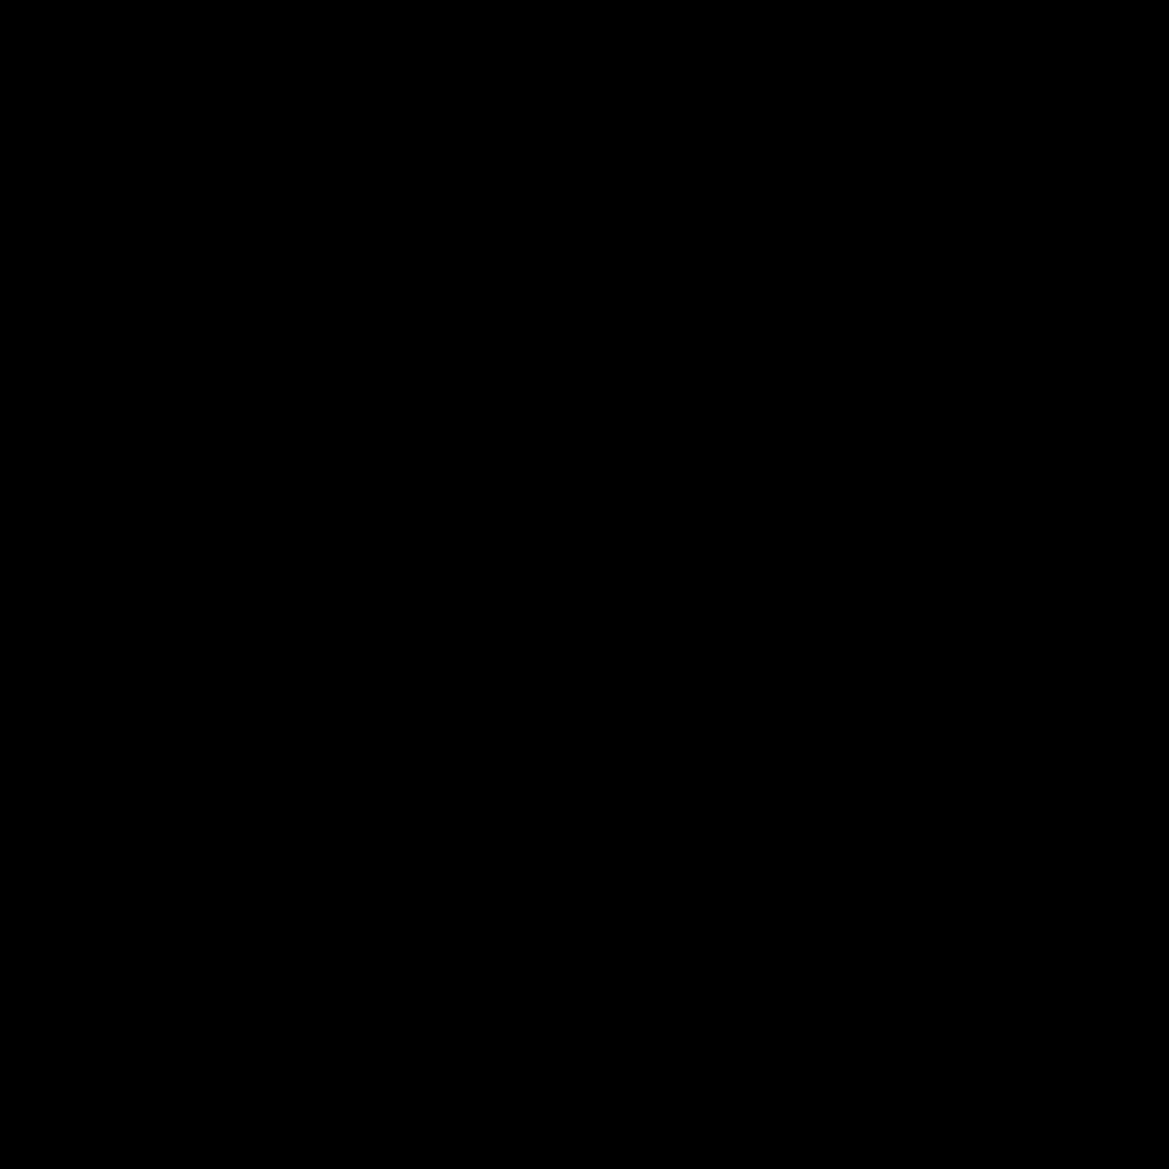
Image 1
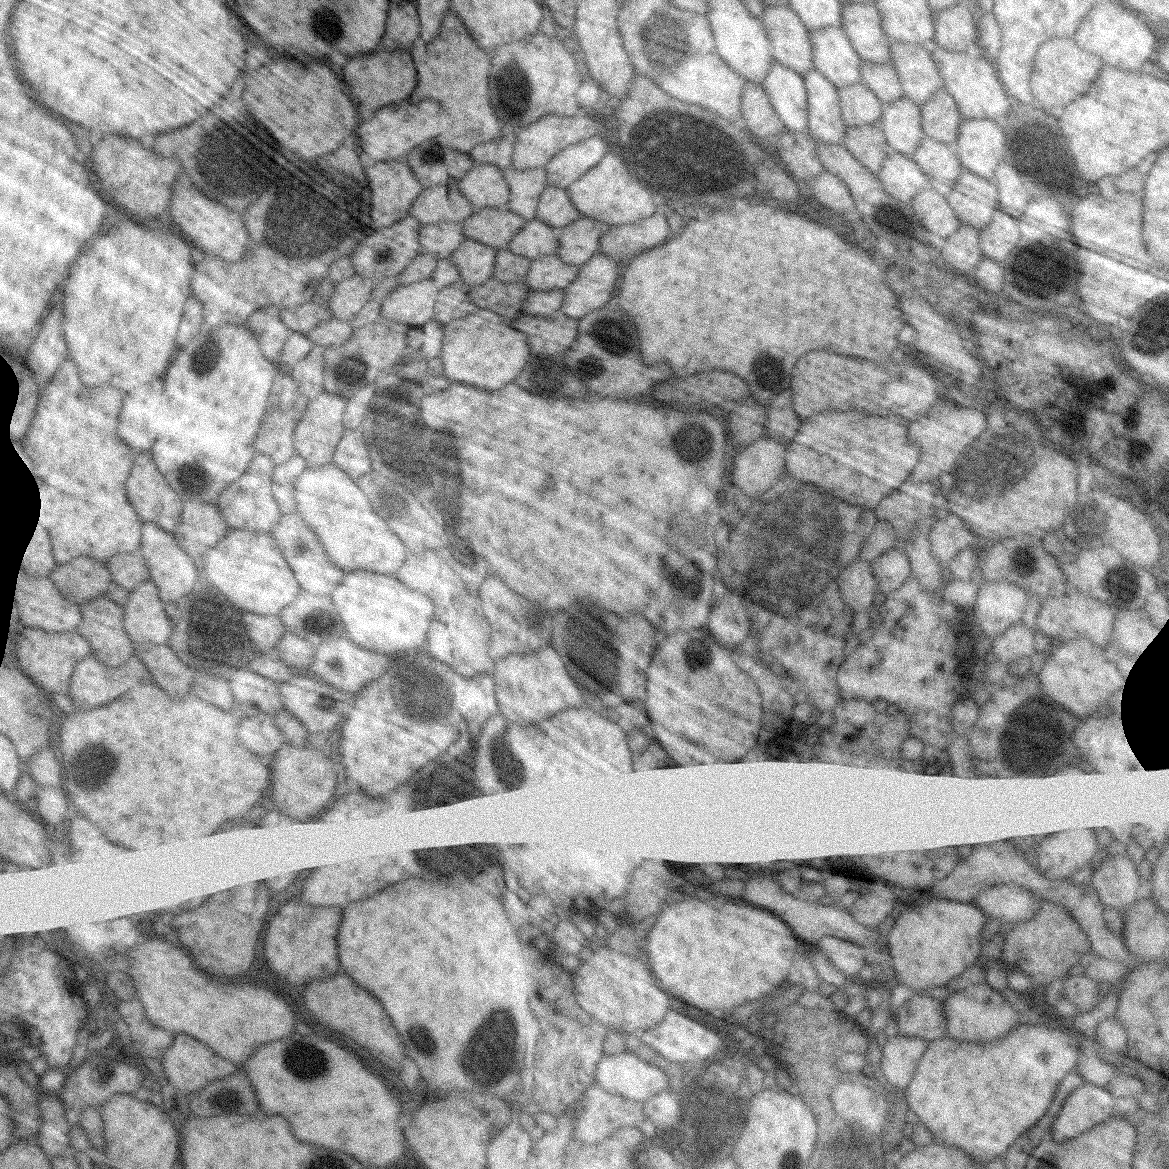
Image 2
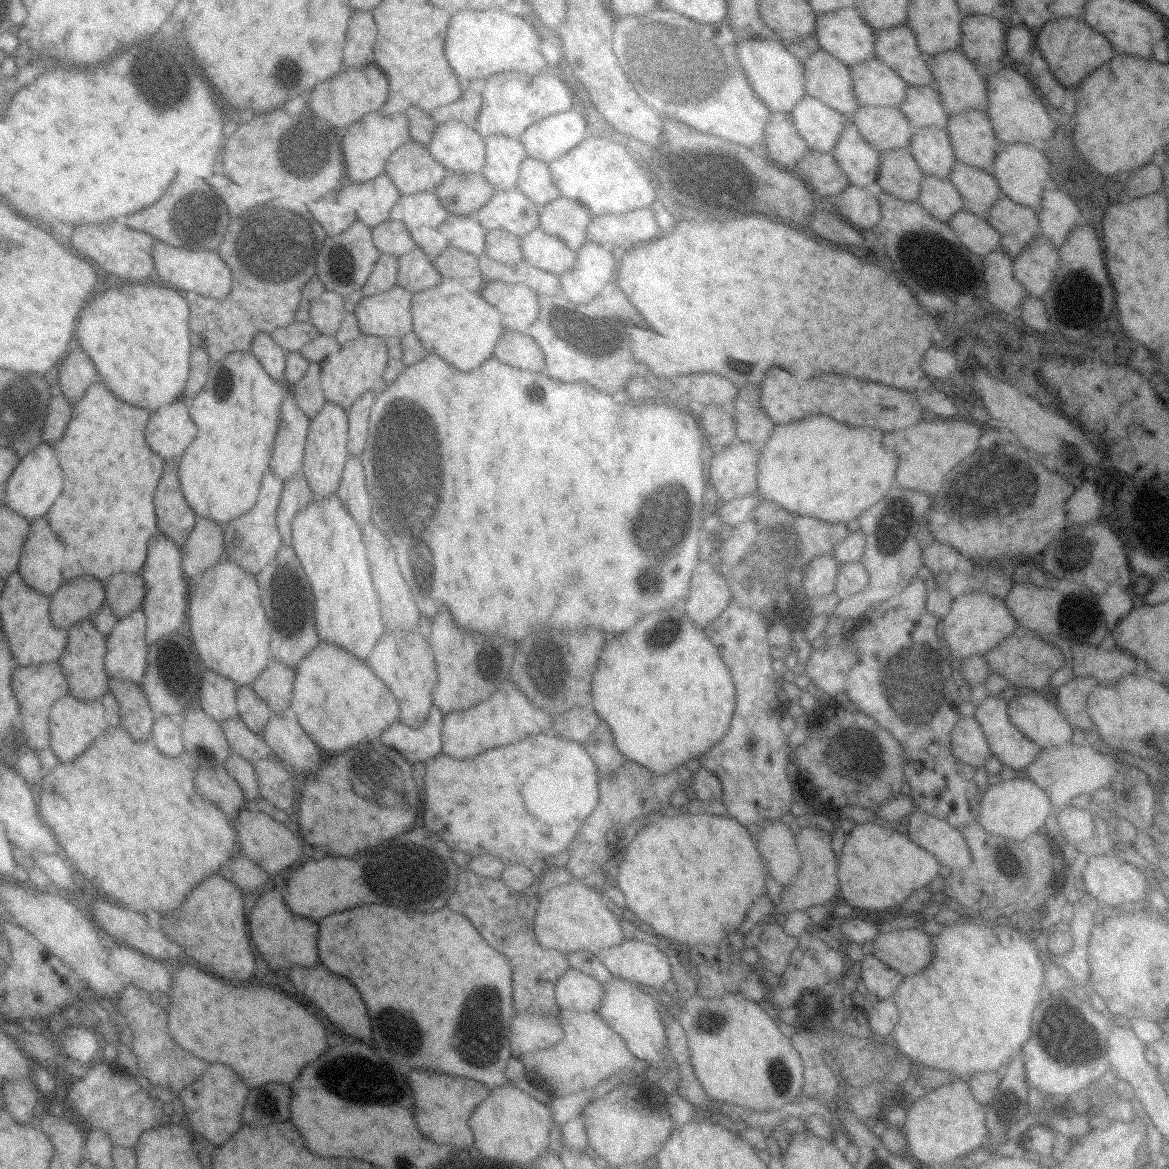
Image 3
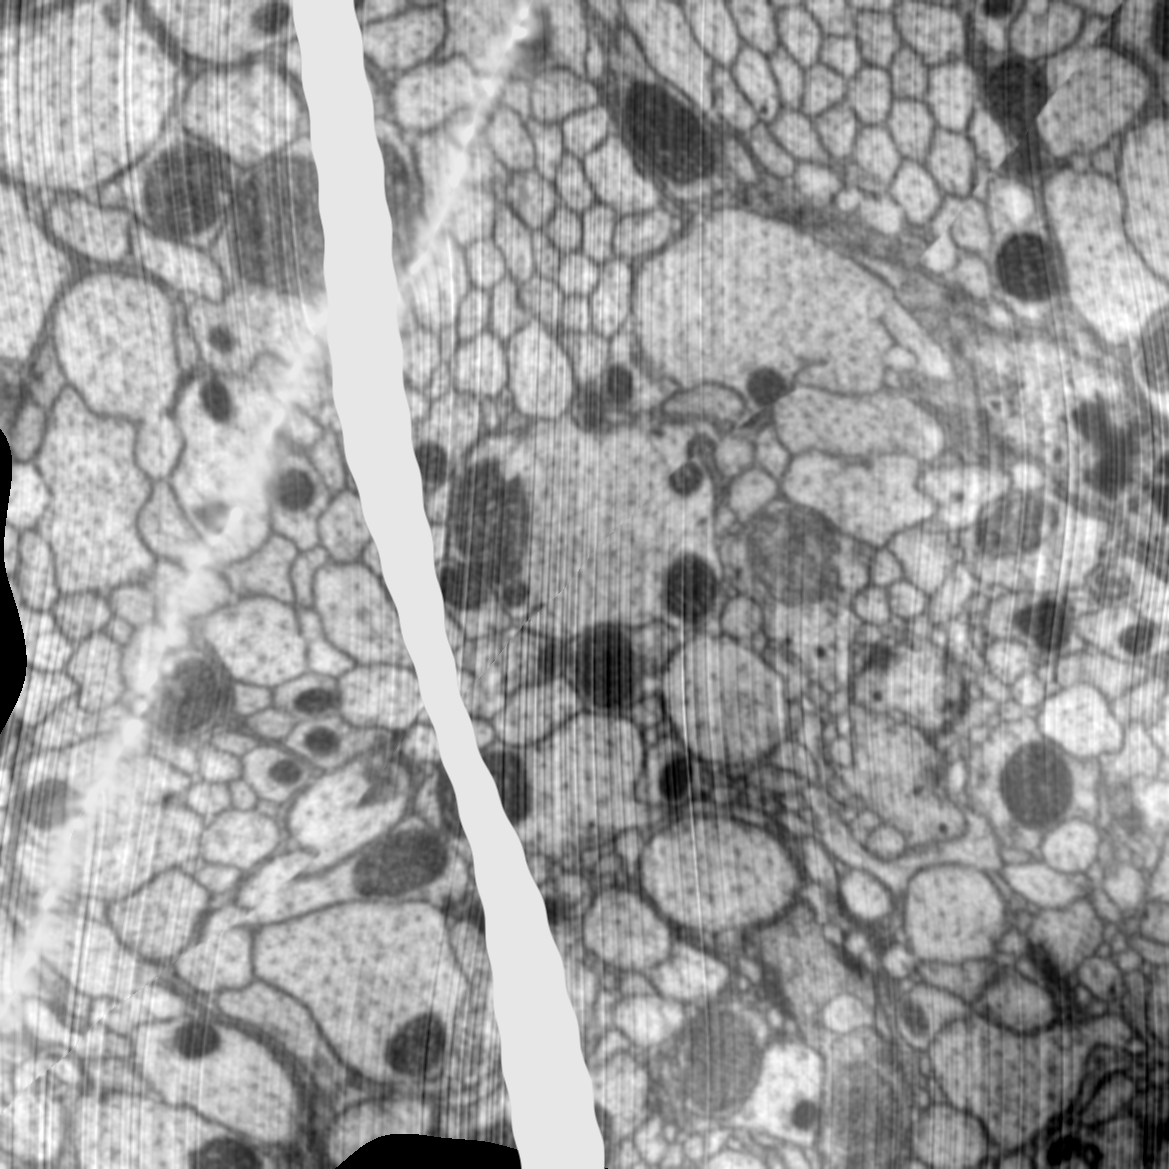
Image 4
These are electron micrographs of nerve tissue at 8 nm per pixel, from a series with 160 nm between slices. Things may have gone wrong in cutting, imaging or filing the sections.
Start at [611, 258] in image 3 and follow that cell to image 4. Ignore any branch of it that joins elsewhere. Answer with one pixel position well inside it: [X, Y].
[609, 307]

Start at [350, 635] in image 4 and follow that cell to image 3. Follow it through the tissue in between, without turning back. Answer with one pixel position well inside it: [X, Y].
[344, 598]

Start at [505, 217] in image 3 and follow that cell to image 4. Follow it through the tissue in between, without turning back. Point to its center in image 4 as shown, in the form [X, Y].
[567, 232]

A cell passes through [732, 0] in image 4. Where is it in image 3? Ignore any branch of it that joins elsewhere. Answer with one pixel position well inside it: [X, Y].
[827, 79]

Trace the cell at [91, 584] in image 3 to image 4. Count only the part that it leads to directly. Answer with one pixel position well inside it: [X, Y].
[80, 615]

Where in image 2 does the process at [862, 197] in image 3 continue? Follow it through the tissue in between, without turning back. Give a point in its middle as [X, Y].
[832, 192]

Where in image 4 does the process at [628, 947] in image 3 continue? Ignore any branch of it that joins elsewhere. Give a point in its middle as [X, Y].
[691, 973]

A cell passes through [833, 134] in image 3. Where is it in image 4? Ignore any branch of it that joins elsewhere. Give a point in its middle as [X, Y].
[751, 72]

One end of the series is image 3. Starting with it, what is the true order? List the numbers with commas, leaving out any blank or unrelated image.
3, 2, 4

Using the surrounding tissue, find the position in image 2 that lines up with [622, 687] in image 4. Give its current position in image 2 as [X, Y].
[611, 690]

